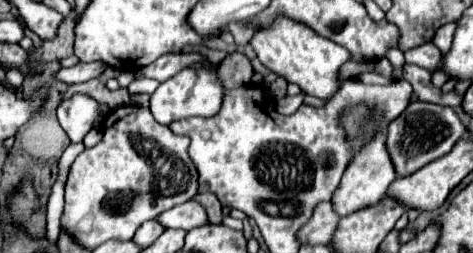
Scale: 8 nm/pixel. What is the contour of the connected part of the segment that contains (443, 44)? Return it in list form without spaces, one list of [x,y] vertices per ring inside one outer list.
[[[451,22],[449,24],[445,24],[441,26],[441,28],[439,28],[439,30],[437,30],[437,32],[435,33],[435,36],[432,42],[434,45],[438,47],[438,49],[440,49],[442,58],[439,61],[434,71],[439,71],[441,69],[443,56],[449,51],[452,45],[452,40],[453,40],[456,28],[457,28],[457,23]]]

